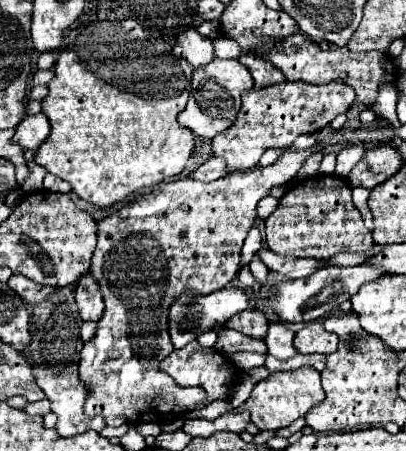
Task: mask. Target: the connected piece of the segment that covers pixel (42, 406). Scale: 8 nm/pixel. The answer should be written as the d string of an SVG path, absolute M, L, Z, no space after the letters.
M44 398L44 400L40 400L40 402L32 402L32 404L28 404L26 408L24 408L28 414L38 414L38 416L46 416L48 412L50 412L50 402Z

